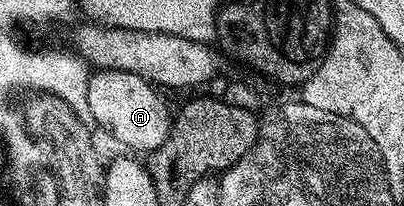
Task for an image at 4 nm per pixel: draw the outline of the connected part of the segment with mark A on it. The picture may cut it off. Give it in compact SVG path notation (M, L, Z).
M101 69L93 72L89 76L86 86L86 109L92 112L92 117L108 133L113 133L122 144L125 150L136 151L132 149L141 149L144 155L158 148L160 144L167 139L168 134L172 132L173 118L168 117L168 105L159 97L157 86L147 81L144 77L139 77L133 73L127 73L121 69Z

